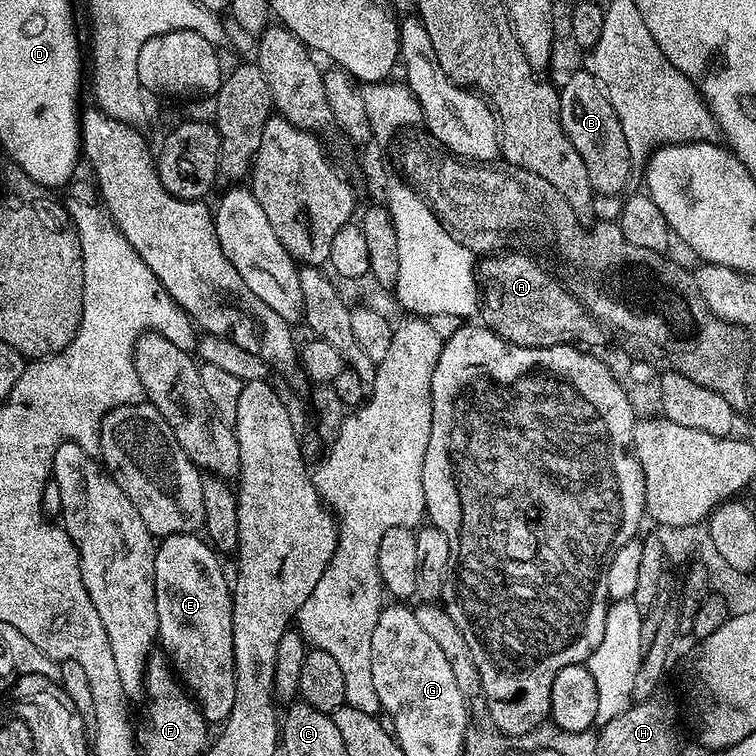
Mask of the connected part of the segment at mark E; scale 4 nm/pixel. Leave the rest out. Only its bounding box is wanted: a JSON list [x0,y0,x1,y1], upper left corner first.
[154,535,234,726]

